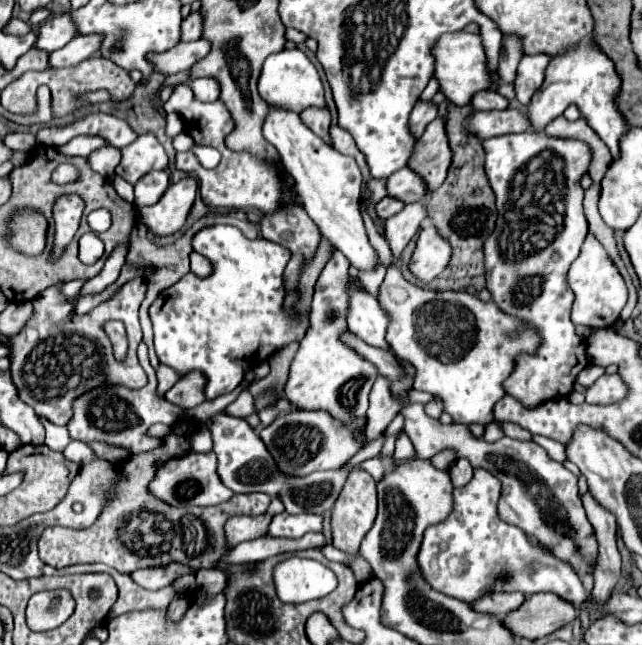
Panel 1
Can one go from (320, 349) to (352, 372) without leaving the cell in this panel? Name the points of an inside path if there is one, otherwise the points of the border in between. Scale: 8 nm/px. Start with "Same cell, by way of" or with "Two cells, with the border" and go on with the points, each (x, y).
Same cell, by way of (336, 362)

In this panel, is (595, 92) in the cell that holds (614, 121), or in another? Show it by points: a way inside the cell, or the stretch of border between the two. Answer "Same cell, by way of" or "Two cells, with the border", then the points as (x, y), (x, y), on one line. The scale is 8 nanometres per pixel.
Same cell, by way of (603, 108)

